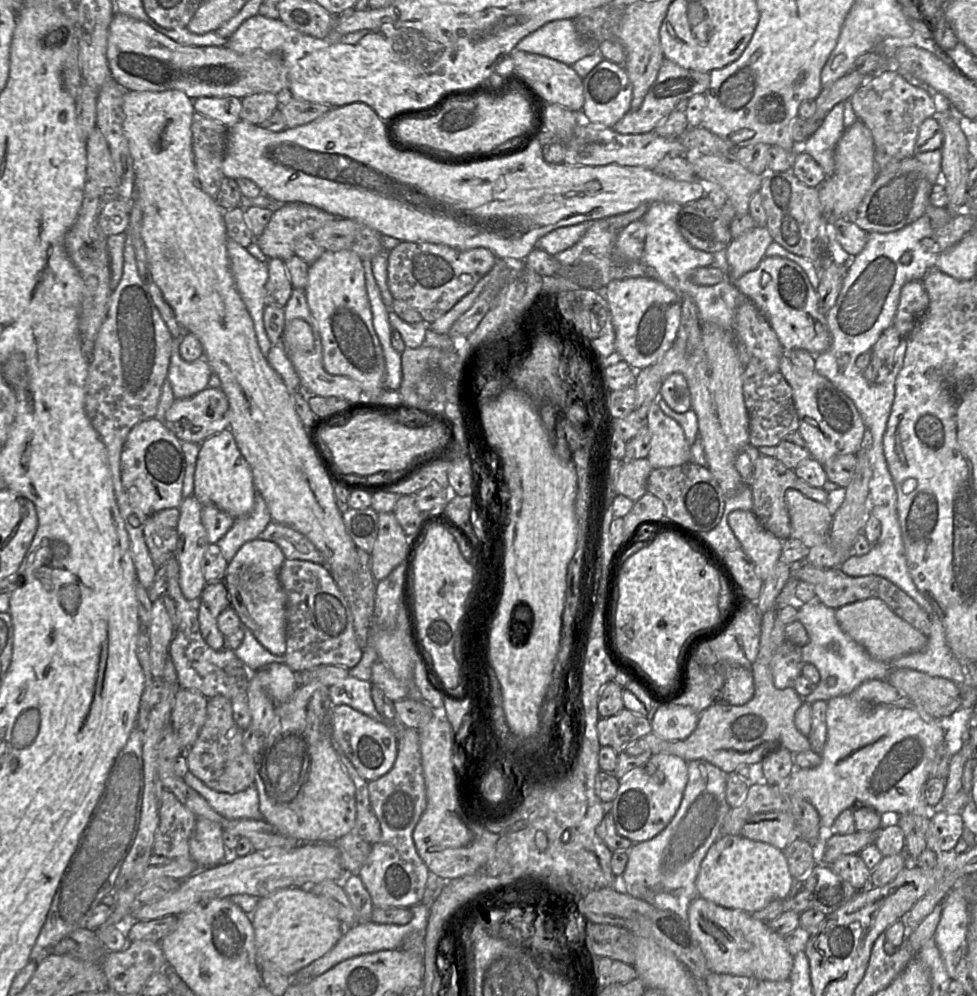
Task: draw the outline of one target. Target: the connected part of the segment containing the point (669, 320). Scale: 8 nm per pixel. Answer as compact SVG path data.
M648 277L614 279L603 288L615 331L615 350L633 369L657 363L671 348L681 320L681 297L662 282Z

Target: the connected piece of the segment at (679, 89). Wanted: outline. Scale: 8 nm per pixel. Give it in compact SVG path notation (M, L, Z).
M664 59L655 82L647 92L640 108L629 110L623 118L612 126L619 134L643 134L652 132L683 99L689 99L696 94L704 94L710 85L710 73L698 72L683 68L676 63Z

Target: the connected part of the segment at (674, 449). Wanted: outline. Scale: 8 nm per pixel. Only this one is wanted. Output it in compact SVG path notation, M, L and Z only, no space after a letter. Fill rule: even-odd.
M655 401L647 413L651 441L648 461L652 469L674 467L691 461L690 447L682 427L663 413Z

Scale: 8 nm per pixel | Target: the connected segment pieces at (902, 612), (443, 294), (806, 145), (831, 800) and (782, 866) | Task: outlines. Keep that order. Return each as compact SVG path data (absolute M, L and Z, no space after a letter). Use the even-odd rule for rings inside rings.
M803 560L790 564L790 577L812 584L818 600L825 606L835 610L844 605L868 598L881 599L896 615L911 624L925 636L928 637L930 634L931 621L926 611L922 609L922 607L920 607L905 591L882 576L848 576L839 567L816 568Z
M400 242L388 252L389 291L394 299L405 302L421 315L424 322L432 324L473 289L476 283L491 270L496 258L495 253L485 247L459 250L444 244Z
M844 102L837 103L825 117L821 126L800 145L822 167L826 177L835 170L835 148L844 133Z
M868 680L862 683L854 691L847 695L838 696L827 701L827 712L826 712L826 724L827 724L827 739L821 752L821 763L814 768L795 768L789 778L786 780L784 785L785 794L800 794L816 808L820 817L820 832L819 839L823 842L828 838L828 833L833 831L833 824L835 819L839 814L847 809L854 808L857 805L866 805L879 814L885 813L896 813L897 815L909 813L913 817L919 817L921 819L921 830L924 834L927 847L935 852L948 852L948 851L938 851L937 849L937 838L933 835L933 827L931 823L932 808L930 808L924 797L924 786L927 780L930 778L933 772L933 761L936 756L938 747L944 743L944 729L941 726L941 719L935 719L929 715L925 710L918 706L914 701L912 701L907 696L899 692L892 684L887 680Z
M741 834L721 835L711 845L700 864L696 889L698 897L729 909L742 910L751 914L763 909L774 900L783 900L789 894L794 881L782 850L768 843L751 840Z

